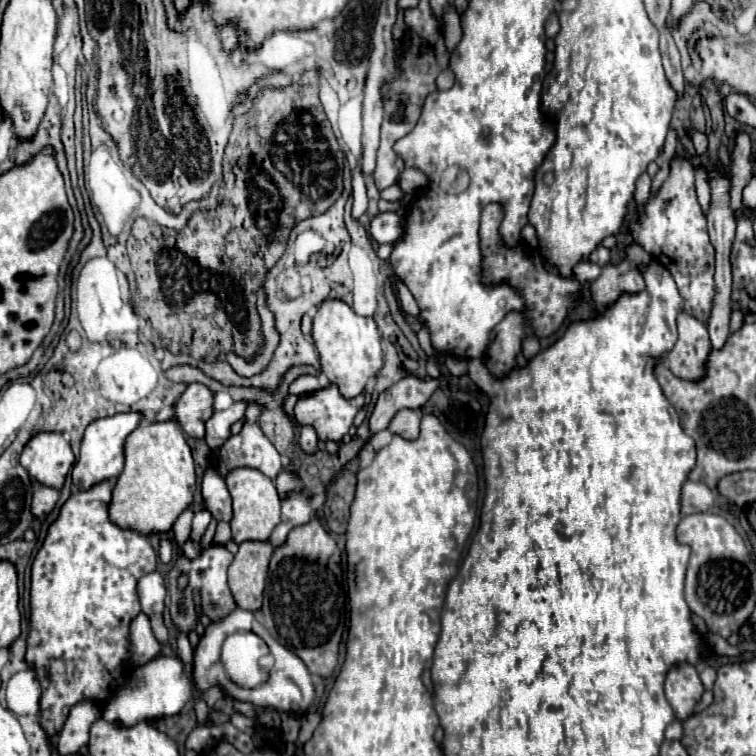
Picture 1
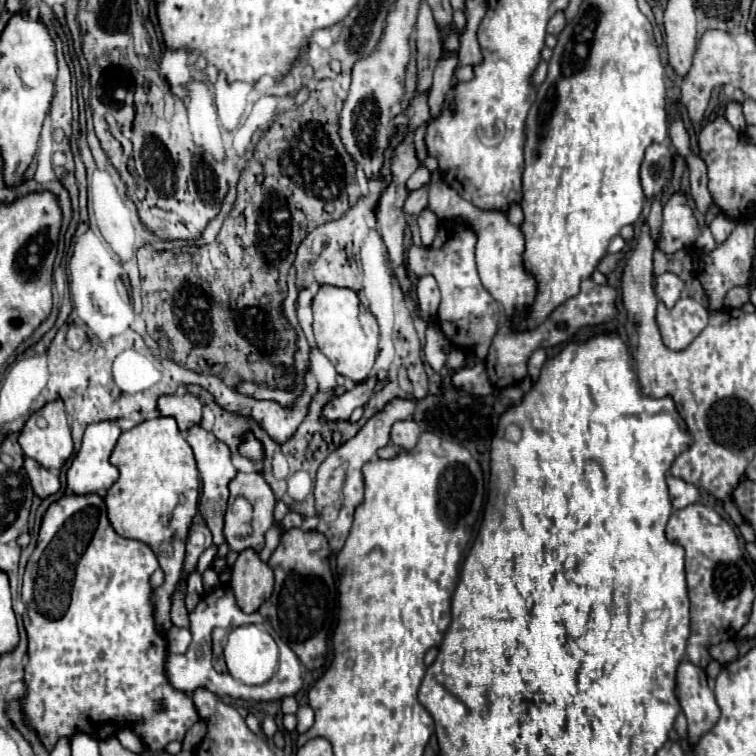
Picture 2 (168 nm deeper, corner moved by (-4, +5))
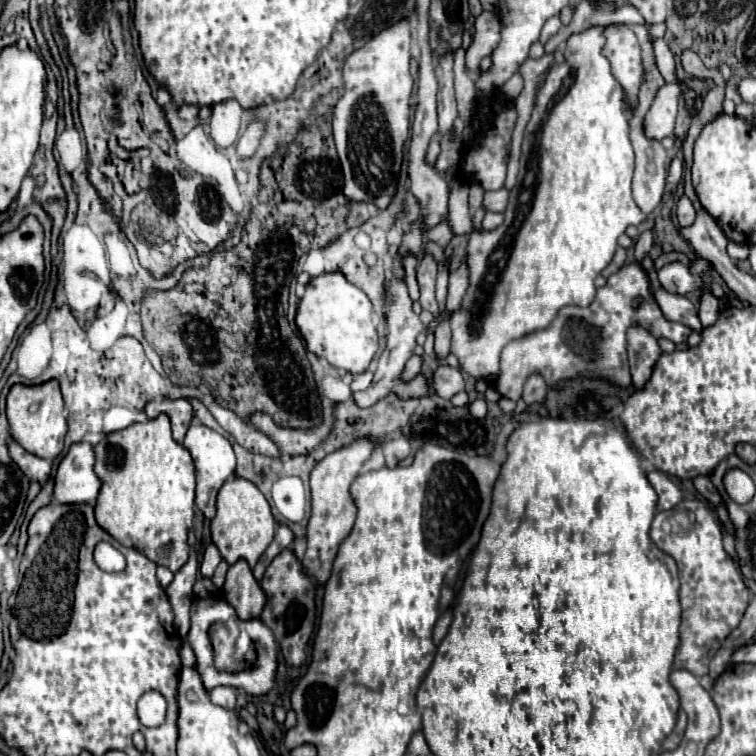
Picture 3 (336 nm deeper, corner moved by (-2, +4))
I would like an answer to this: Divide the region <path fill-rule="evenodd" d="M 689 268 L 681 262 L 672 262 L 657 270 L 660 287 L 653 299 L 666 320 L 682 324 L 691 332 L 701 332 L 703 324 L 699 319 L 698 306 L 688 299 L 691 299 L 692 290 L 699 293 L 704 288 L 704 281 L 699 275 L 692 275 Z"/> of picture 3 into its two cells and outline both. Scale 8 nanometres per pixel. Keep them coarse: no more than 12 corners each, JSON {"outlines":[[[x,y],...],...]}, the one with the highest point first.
{"outlines":[[[681,262],[657,270],[660,287],[670,294],[699,293],[704,281]],[[659,287],[654,294],[666,320],[701,332],[696,302]]]}

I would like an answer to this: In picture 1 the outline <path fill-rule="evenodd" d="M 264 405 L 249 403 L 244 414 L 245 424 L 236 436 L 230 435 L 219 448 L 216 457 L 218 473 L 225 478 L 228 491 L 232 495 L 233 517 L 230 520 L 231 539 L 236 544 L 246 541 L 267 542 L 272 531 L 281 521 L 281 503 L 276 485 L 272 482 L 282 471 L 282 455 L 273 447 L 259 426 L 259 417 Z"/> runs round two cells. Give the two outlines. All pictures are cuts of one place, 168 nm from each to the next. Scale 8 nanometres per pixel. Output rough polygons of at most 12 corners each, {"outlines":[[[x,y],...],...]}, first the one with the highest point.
{"outlines":[[[249,403],[245,424],[216,457],[222,478],[257,469],[268,478],[285,470],[282,455],[259,426],[264,405]],[[232,469],[231,539],[267,542],[283,500],[257,469]]]}

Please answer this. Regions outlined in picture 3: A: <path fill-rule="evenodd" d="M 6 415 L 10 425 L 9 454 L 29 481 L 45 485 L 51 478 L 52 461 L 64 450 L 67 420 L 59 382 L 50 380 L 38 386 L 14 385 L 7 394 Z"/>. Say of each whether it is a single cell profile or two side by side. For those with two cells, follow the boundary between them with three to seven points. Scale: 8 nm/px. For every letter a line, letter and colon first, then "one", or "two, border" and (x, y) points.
A: two, border (11, 439), (13, 438), (27, 451), (51, 461)

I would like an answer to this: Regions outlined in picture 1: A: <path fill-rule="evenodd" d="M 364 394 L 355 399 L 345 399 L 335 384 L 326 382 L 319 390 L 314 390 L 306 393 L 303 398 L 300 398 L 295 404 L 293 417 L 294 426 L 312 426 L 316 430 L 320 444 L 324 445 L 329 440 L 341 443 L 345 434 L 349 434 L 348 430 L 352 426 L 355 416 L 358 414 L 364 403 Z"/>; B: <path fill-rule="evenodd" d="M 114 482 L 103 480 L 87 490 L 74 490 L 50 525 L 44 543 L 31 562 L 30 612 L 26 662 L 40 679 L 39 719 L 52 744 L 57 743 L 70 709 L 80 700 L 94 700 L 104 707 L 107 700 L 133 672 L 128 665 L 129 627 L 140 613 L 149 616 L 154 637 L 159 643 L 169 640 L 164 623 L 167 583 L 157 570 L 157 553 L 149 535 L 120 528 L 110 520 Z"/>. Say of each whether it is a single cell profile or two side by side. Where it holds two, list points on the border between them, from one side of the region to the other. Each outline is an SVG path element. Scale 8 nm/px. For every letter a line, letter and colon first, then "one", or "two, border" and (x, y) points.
A: one
B: two, border (156, 569), (145, 573), (136, 583), (136, 594), (141, 612)

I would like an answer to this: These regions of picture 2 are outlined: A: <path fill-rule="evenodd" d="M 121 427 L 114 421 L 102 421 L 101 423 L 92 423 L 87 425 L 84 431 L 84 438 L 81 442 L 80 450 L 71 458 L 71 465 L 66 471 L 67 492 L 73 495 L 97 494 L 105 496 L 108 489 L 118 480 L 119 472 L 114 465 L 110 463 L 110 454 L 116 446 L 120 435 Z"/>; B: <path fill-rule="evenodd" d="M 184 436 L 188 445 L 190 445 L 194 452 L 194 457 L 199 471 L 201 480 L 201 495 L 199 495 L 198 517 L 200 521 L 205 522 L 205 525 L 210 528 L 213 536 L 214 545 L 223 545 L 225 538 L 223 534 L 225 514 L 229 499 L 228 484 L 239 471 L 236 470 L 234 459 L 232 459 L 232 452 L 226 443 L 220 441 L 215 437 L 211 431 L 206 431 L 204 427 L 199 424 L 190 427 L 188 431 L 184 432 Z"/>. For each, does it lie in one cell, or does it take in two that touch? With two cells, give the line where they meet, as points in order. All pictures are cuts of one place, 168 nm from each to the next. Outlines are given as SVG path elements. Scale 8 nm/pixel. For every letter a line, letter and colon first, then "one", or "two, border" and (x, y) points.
A: one
B: one

